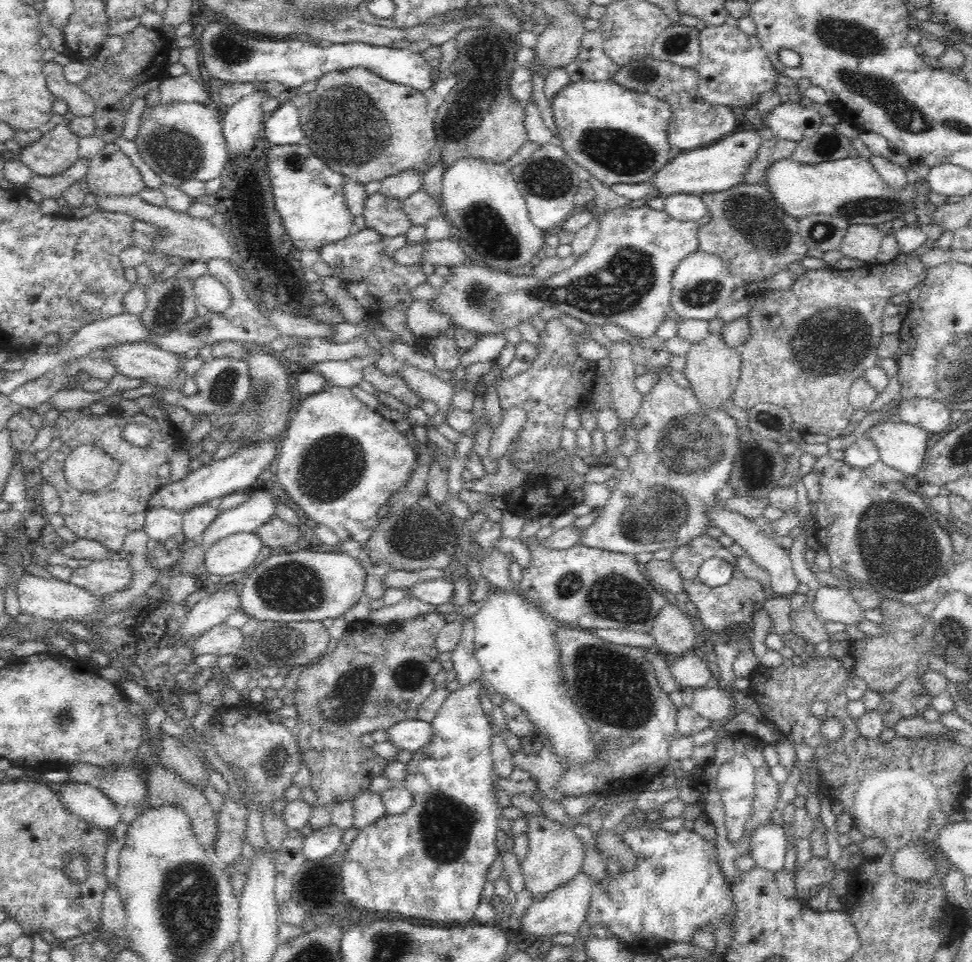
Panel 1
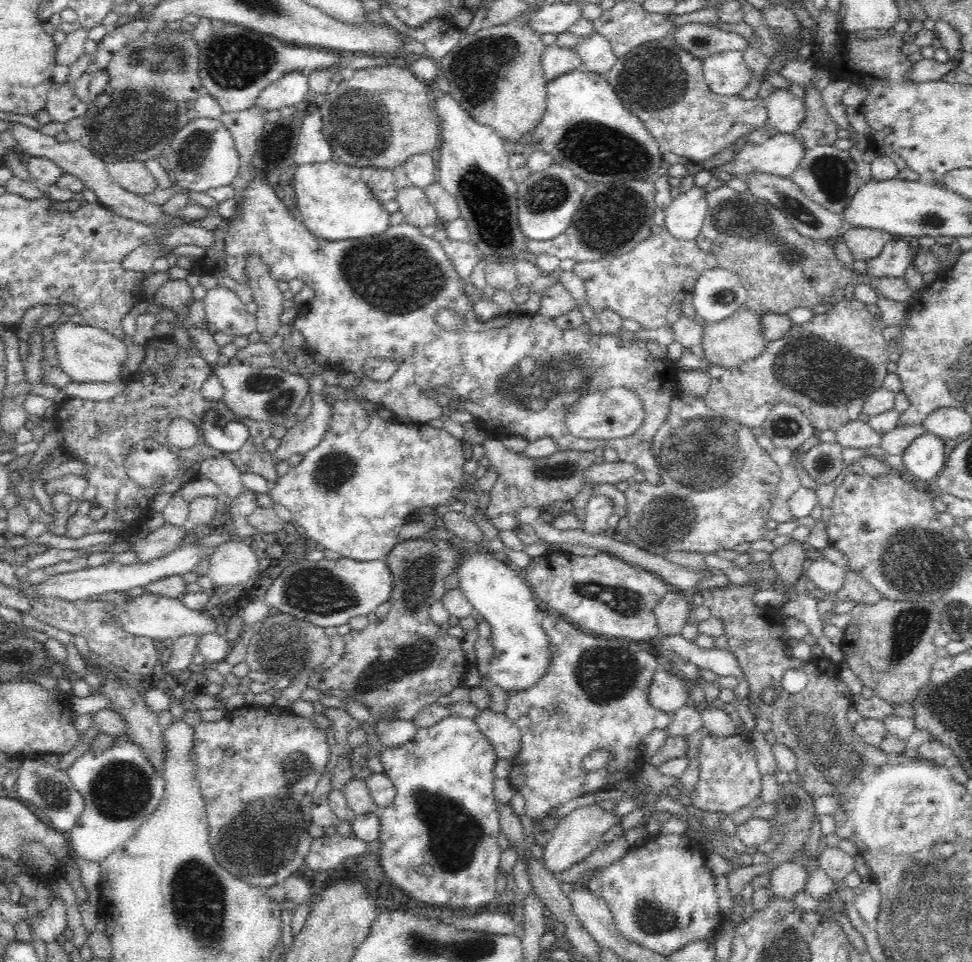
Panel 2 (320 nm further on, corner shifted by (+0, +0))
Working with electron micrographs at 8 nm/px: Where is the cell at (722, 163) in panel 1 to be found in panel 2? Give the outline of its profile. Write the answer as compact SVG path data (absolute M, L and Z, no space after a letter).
M778 133L762 146L744 144L738 158L726 163L720 172L735 174L741 179L753 171L789 178L800 168L806 156L806 143L794 134Z

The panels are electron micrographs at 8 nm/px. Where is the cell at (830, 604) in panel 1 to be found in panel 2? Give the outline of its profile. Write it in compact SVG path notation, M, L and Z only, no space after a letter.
M822 554L822 556L813 556L805 575L818 586L820 592L836 594L843 586L845 570L842 562L834 562Z

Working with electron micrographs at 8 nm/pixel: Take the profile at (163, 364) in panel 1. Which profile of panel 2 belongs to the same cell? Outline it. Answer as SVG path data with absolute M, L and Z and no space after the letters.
M69 321L56 325L53 342L57 359L56 366L70 376L71 382L104 384L120 378L122 363L126 360L127 347L122 339L116 338L105 330Z

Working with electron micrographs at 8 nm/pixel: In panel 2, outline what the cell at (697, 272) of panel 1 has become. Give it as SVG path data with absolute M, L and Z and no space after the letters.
M722 267L705 270L697 278L692 293L695 314L697 317L703 318L706 324L717 323L728 318L744 305L747 299L747 290L745 286L742 286L739 276L734 271Z

